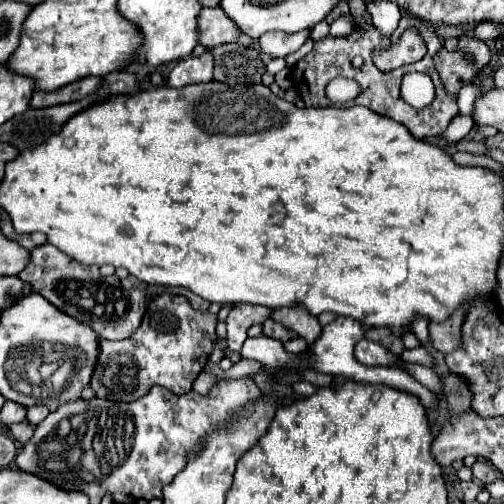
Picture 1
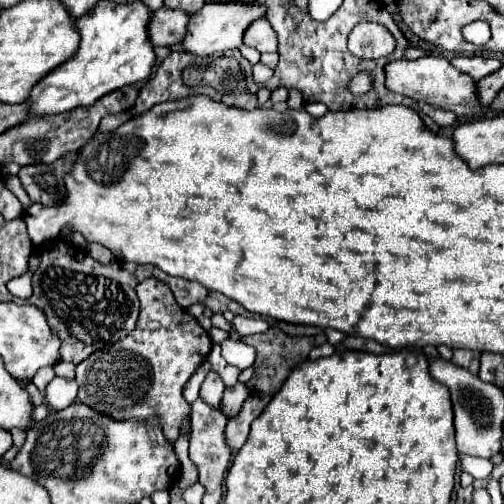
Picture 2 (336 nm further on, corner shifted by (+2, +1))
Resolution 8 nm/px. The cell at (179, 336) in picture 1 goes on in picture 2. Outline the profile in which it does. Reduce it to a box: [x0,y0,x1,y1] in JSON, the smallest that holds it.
[77,281,211,443]

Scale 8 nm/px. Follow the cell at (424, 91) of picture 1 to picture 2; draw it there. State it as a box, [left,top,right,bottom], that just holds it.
[385,57,491,117]

